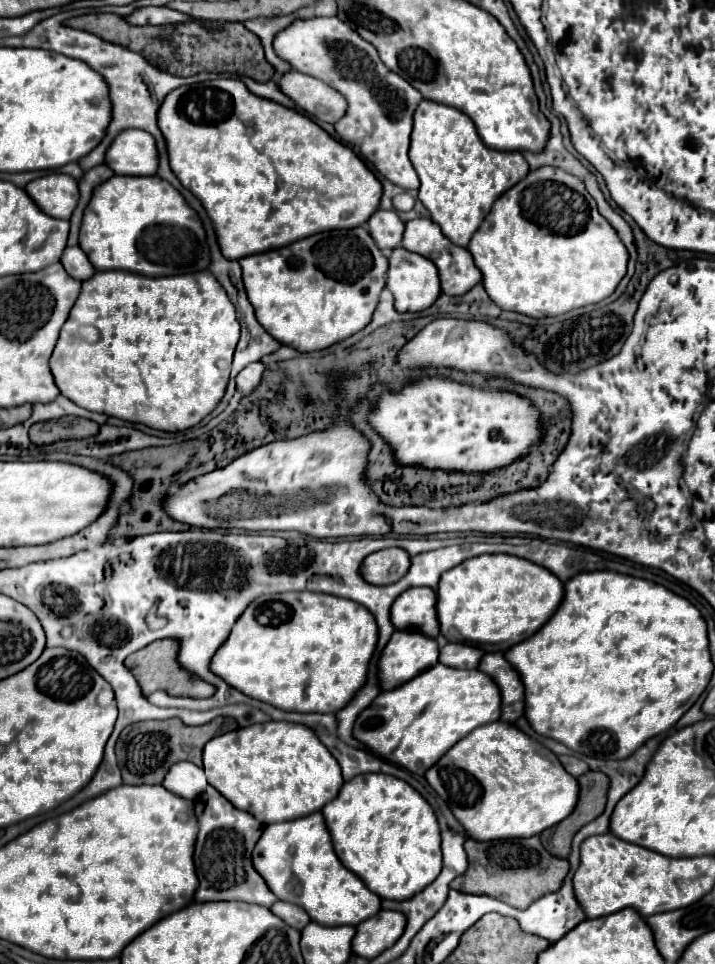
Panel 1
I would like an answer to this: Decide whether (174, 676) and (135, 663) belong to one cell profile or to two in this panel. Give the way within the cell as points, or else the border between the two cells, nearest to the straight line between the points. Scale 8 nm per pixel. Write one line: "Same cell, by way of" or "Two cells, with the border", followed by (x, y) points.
Same cell, by way of (155, 663)

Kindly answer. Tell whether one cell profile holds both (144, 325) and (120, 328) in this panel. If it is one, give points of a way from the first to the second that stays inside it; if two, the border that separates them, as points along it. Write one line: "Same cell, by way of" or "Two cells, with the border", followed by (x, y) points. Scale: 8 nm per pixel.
Same cell, by way of (133, 323)

